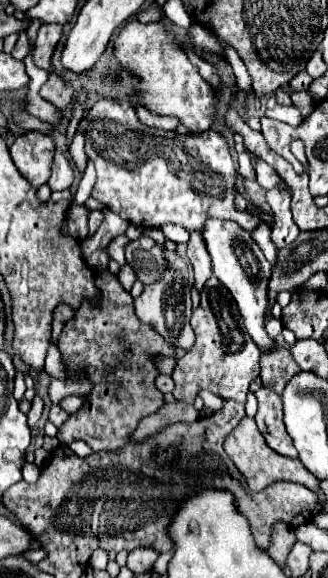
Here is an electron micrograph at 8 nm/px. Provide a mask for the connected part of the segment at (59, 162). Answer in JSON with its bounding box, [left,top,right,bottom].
[49,152,75,190]

